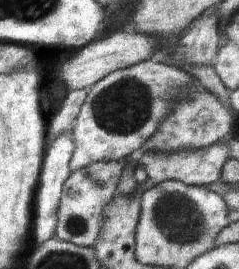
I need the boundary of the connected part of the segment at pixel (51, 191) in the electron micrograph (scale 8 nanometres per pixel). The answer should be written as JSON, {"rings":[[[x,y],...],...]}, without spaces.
{"rings":[[[64,132],[52,140],[48,155],[45,157],[44,171],[37,194],[36,222],[34,223],[34,242],[42,244],[54,236],[58,200],[64,186],[71,176],[69,163],[74,151],[73,133]]]}

